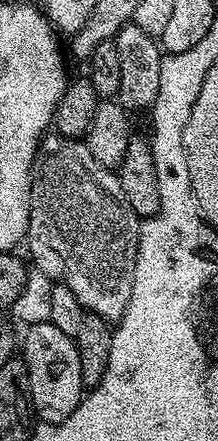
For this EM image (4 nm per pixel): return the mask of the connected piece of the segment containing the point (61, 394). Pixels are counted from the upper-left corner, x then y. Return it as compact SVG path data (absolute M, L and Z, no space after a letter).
M50 322L29 324L24 336L22 358L30 378L33 413L45 424L61 424L79 406L86 389L82 382L82 366L78 366L78 350L73 337L62 334Z

